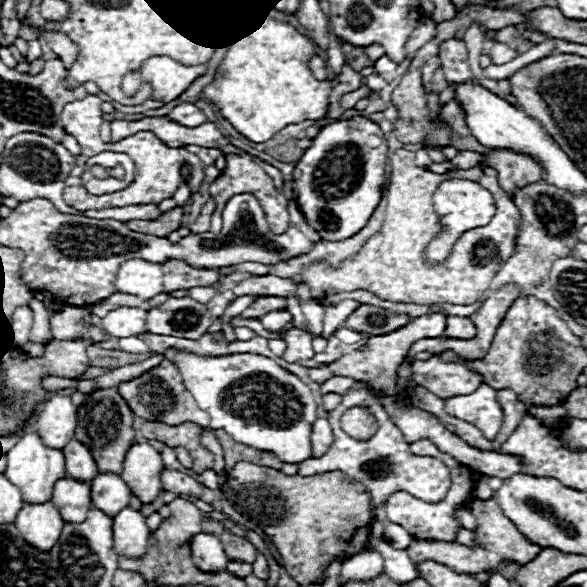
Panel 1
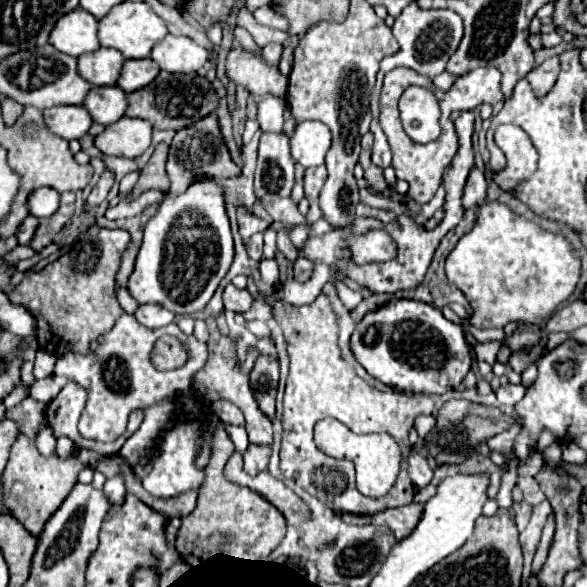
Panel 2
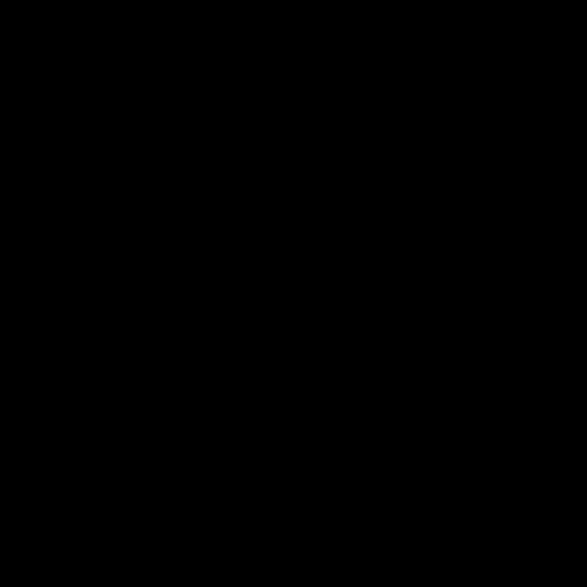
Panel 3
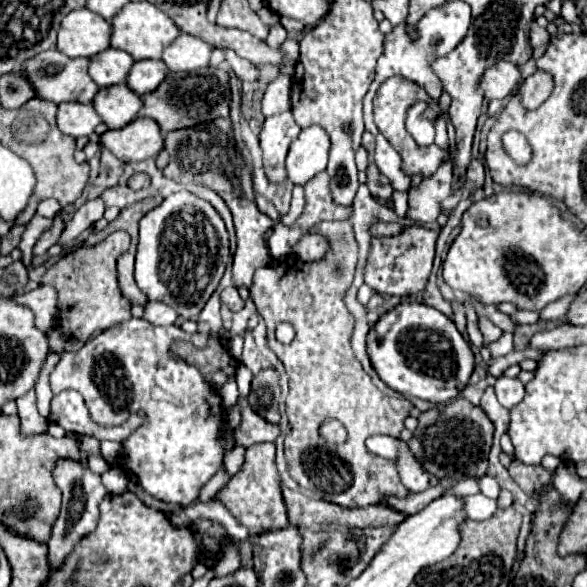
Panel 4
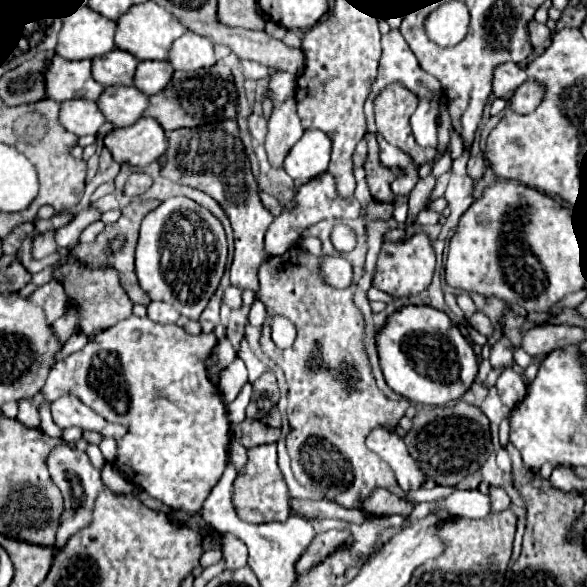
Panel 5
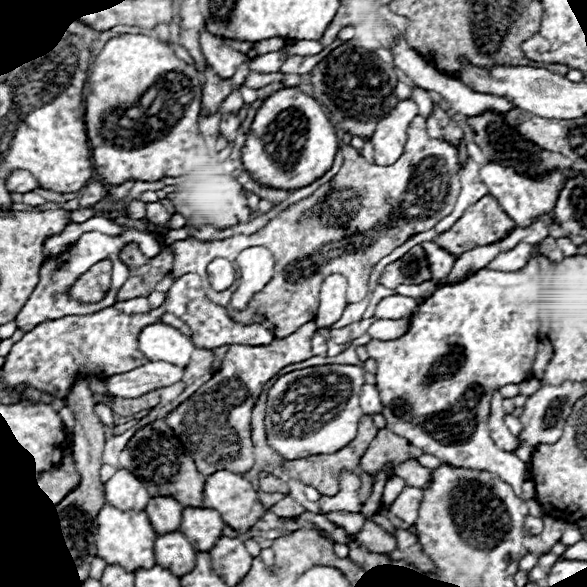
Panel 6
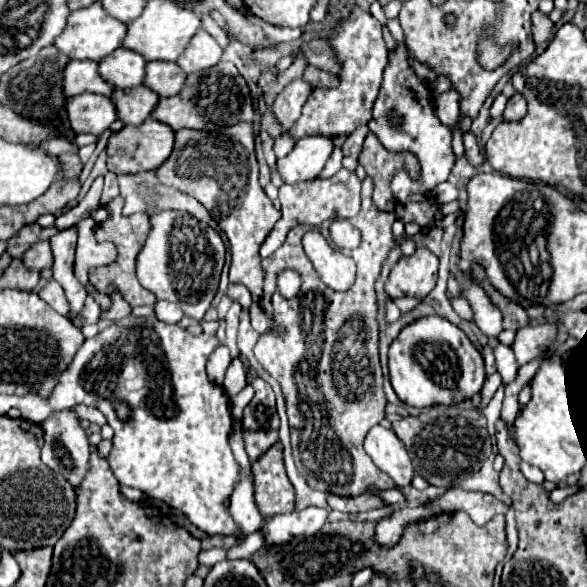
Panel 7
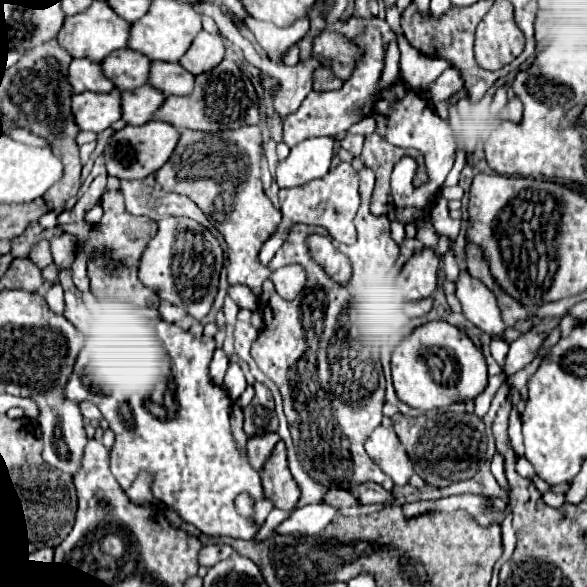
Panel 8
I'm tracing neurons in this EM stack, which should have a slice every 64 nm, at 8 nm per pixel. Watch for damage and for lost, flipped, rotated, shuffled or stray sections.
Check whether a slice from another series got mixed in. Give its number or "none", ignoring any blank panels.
none

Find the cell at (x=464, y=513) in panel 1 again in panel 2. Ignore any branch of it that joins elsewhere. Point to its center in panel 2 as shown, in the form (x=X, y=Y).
(x=65, y=447)

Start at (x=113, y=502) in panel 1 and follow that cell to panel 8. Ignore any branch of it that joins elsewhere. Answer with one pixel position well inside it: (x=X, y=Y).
(x=139, y=107)

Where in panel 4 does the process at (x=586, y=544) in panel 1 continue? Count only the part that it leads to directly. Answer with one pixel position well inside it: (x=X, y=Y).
(x=82, y=490)

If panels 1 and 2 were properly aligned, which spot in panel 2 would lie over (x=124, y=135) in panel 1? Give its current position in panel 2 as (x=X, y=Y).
(x=457, y=129)

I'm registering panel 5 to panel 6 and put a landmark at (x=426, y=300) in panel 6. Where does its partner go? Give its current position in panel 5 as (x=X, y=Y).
(x=227, y=408)

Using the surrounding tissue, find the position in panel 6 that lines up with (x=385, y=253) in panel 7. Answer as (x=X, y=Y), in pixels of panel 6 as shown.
(x=215, y=231)

